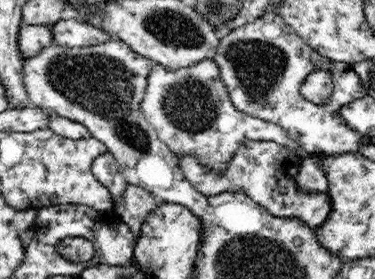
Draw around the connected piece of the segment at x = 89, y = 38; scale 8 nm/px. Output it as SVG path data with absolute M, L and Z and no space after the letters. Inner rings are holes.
M73 18L58 20L54 24L53 43L62 47L90 47L110 40L112 35L100 27Z

